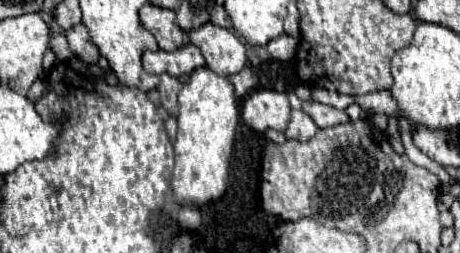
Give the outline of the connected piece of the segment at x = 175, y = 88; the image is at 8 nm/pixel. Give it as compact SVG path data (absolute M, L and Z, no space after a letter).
M161 74L159 78L161 78L161 82L159 82L157 90L159 90L159 94L161 94L161 104L163 104L163 108L165 108L171 116L177 116L177 114L179 114L177 94L179 94L179 90L181 90L183 84L181 84L177 78L169 76L169 74Z

